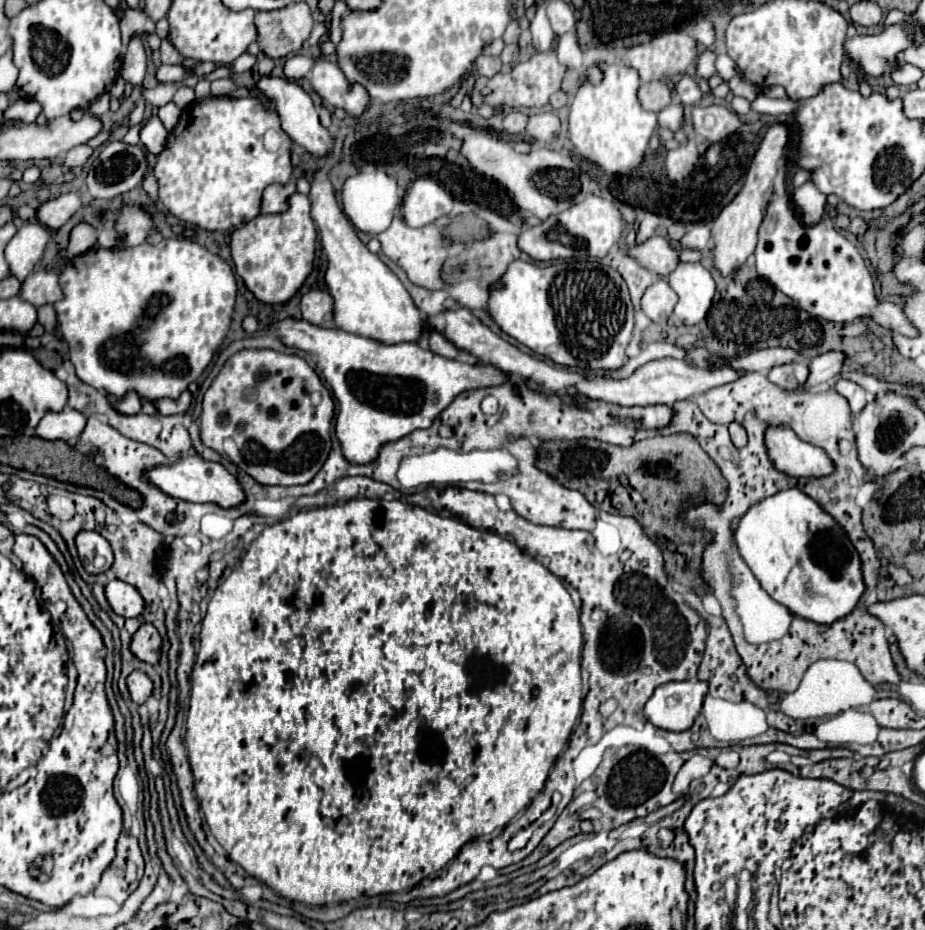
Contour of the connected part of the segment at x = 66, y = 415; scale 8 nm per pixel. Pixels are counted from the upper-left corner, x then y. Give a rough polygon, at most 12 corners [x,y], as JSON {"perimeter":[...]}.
{"perimeter":[[48,412],[36,434],[44,440],[80,438],[86,416]]}

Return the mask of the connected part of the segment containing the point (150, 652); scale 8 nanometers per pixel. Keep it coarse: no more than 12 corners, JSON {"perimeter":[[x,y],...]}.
{"perimeter":[[142,624],[130,646],[148,664],[160,660],[162,636],[152,624]]}

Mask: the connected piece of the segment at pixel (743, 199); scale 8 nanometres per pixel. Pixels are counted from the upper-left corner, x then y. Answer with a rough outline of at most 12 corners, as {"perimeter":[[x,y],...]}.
{"perimeter":[[788,124],[768,128],[738,196],[712,226],[728,276],[754,252]]}

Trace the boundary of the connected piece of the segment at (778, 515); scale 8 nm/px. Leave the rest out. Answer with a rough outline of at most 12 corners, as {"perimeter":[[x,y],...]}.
{"perimeter":[[796,488],[734,540],[794,616],[830,624],[864,592],[844,530]]}

